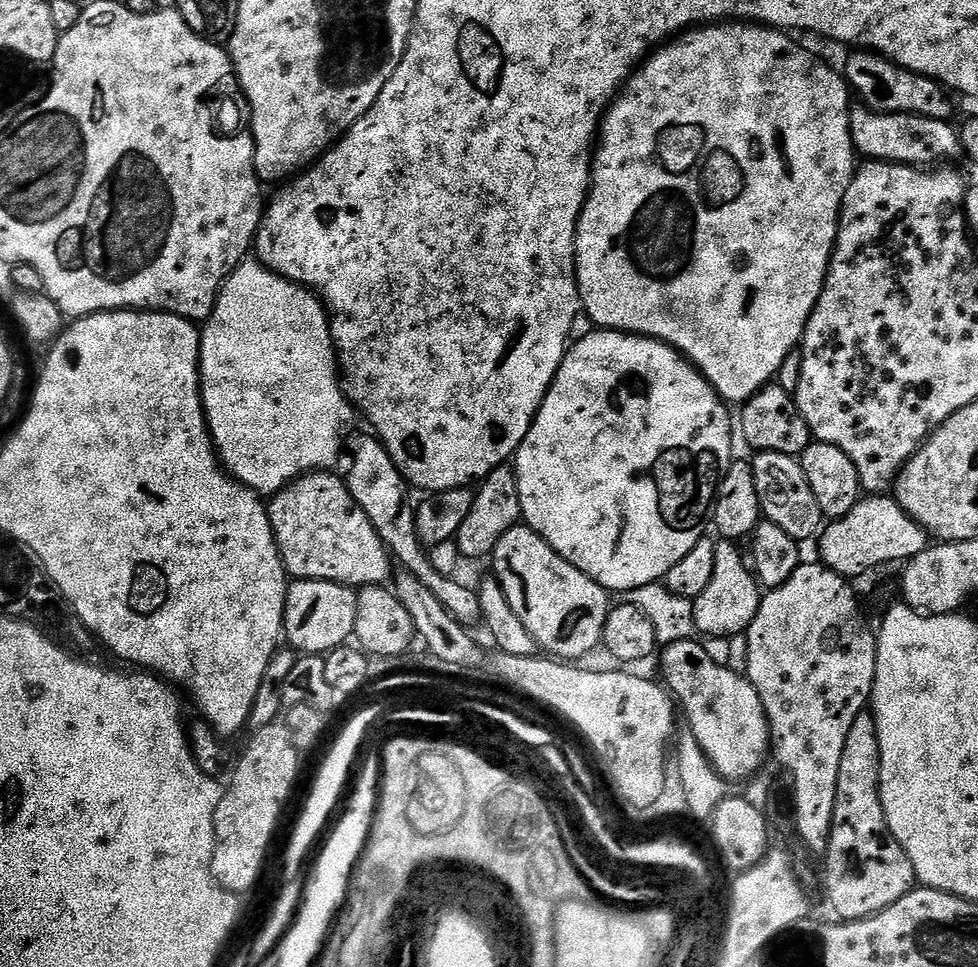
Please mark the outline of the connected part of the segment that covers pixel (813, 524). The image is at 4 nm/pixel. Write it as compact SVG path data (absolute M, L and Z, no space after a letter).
M758 452L751 457L750 463L754 490L758 490L763 519L780 526L797 542L804 542L812 535L813 539L821 531L822 517L818 498L814 498L814 490L810 490L810 482L806 482L806 474L802 474L799 459L786 454Z

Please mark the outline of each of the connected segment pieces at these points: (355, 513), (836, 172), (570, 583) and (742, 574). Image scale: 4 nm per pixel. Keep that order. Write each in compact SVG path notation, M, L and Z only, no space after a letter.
M328 470L309 472L306 476L300 476L287 484L283 490L271 497L267 505L268 517L274 530L276 545L280 551L280 557L289 577L297 580L325 580L335 584L346 584L353 590L359 590L378 584L381 586L389 583L394 572L394 561L388 547L378 538L370 518L354 502L347 483L340 480Z
M721 22L707 26L697 26L657 47L645 59L644 63L628 77L626 87L612 101L609 109L604 114L598 133L598 143L594 148L592 161L592 187L588 189L588 197L576 223L576 285L580 291L580 303L583 311L600 330L626 332L637 336L651 336L653 340L662 340L665 344L675 348L681 356L695 364L699 372L708 380L708 385L715 390L720 399L729 405L743 405L760 388L773 383L777 372L780 371L782 362L791 352L797 351L798 345L803 341L804 331L808 325L810 314L822 294L824 279L828 273L828 263L832 261L832 247L836 244L836 226L840 219L840 207L844 205L844 195L850 186L854 173L857 171L858 153L852 147L850 134L850 89L848 81L839 71L836 72L828 64L823 64L812 52L807 52L800 44L791 40L793 37L787 31L778 28L765 28L763 24L749 24L747 22Z
M517 526L502 534L496 551L490 557L490 563L496 567L494 577L501 584L511 610L549 657L564 662L578 662L588 651L601 647L610 607L609 593L586 574L582 574L582 570L563 560L533 528Z
M720 540L717 543L714 554L714 572L710 574L710 584L706 586L706 590L702 590L702 594L696 596L693 603L696 631L701 637L723 636L729 638L740 633L747 633L750 622L754 622L754 614L758 614L762 588L753 573L753 569L746 563L744 556L744 560L740 557L740 552L736 548L739 547L731 540Z

